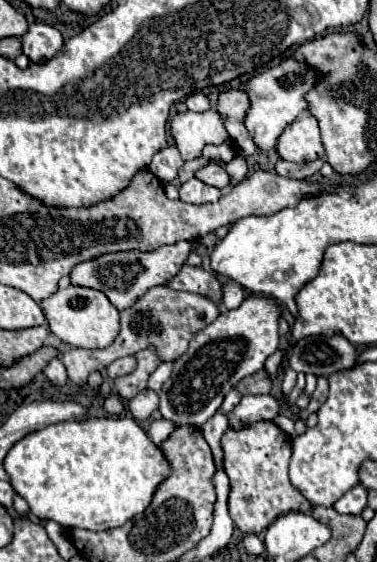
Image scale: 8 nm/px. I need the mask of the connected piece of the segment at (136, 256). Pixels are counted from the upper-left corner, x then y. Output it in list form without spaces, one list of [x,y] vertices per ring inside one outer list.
[[[178,242],[172,246],[162,246],[154,252],[114,252],[114,254],[104,254],[100,258],[88,260],[78,264],[70,278],[72,284],[76,286],[86,286],[86,288],[96,288],[100,292],[104,292],[108,296],[108,300],[118,308],[124,310],[128,306],[132,306],[140,296],[144,296],[152,286],[160,286],[160,284],[168,284],[176,272],[180,270],[180,266],[186,262],[188,254],[192,252],[196,244],[194,242]]]

